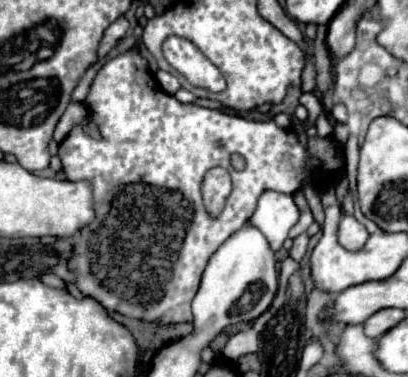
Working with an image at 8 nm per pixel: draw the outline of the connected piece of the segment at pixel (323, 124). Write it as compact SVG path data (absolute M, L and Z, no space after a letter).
M322 112L320 114L320 118L318 118L318 122L316 122L316 128L318 128L318 136L322 136L322 138L326 138L326 136L330 136L332 134L332 120L328 118L328 114L326 112Z

